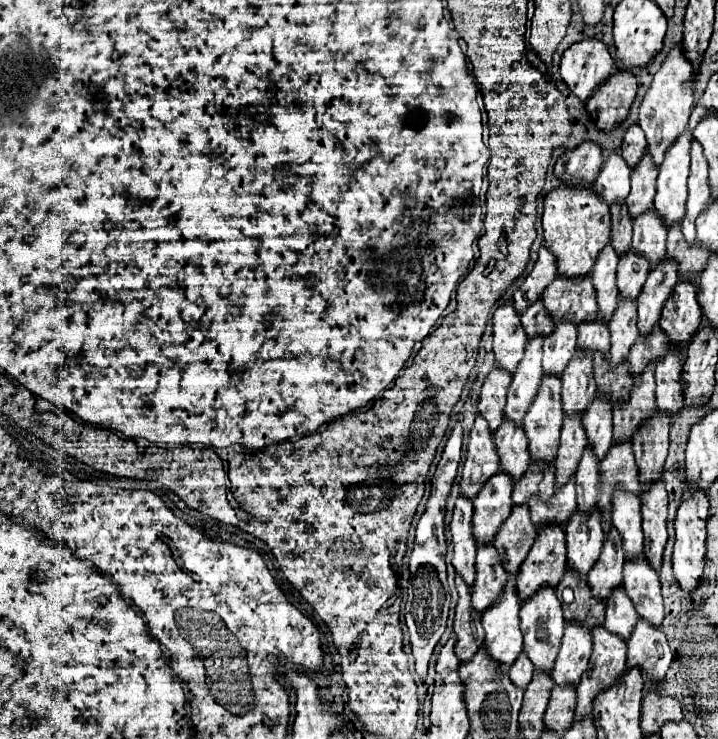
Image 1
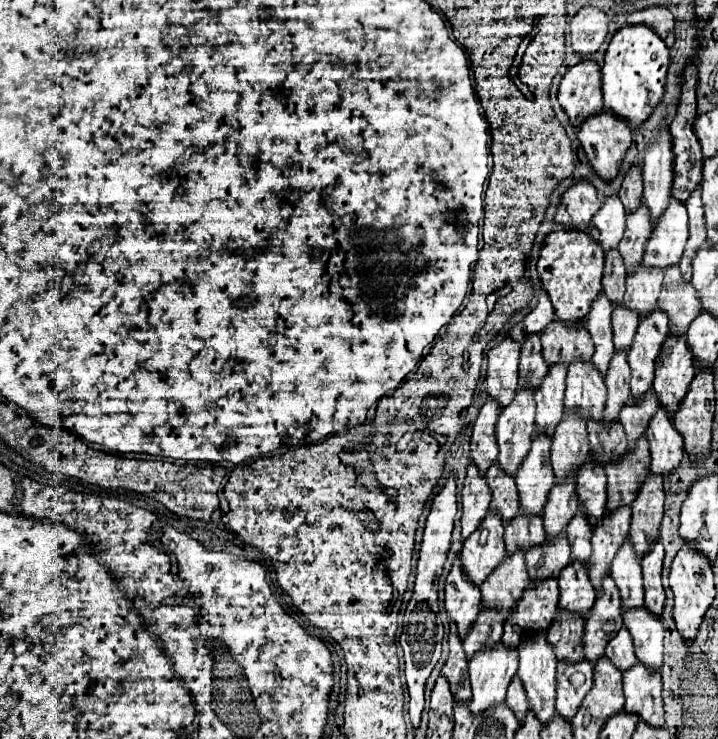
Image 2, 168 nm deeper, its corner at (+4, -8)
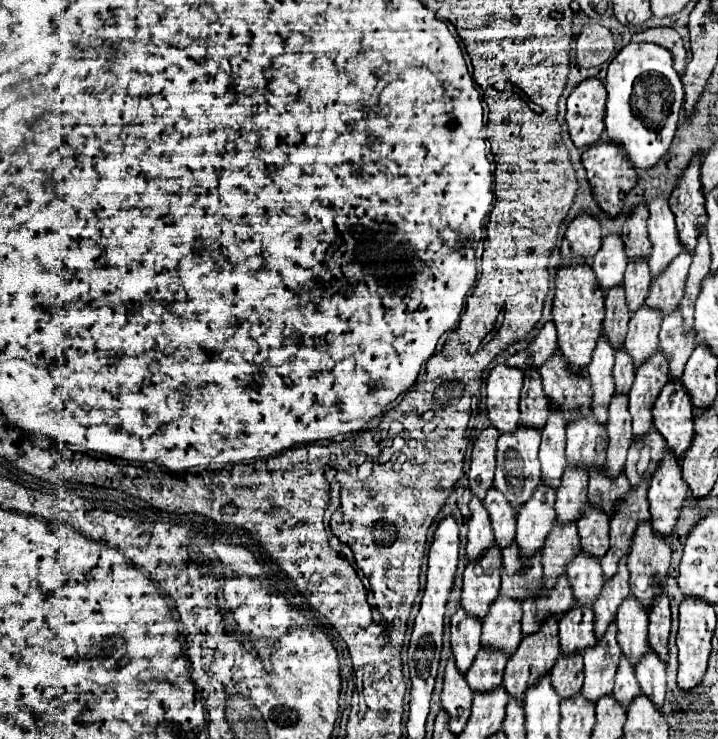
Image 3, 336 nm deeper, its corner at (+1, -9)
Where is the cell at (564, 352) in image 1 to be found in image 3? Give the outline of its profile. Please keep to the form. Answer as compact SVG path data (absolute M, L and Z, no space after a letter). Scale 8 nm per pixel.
M550 406L548 424L542 428L540 462L542 462L542 480L554 490L556 490L556 484L560 484L560 476L564 474L564 468L566 468L564 446L566 446L566 436L564 436L562 410Z

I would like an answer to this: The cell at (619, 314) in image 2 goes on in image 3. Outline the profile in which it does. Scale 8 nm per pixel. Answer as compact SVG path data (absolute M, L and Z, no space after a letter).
M626 348L616 350L616 364L612 370L614 376L614 384L616 384L616 392L614 394L628 394L634 382L634 364L632 358L628 356Z

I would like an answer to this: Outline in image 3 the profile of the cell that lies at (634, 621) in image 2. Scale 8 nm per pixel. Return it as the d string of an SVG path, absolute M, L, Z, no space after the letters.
M650 650L644 660L636 666L636 680L642 688L642 694L662 708L666 698L666 664Z

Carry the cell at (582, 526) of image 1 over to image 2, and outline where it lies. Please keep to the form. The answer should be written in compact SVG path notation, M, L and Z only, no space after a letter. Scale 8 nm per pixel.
M571 561L559 575L559 607L579 613L581 617L589 615L589 609L595 603L595 589L589 579L587 565L581 561Z

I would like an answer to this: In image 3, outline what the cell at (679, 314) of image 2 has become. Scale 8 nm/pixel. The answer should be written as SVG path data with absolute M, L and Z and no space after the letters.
M676 310L662 320L660 350L668 360L668 374L672 380L680 380L684 366L694 350L694 332L686 334L682 328L682 314Z

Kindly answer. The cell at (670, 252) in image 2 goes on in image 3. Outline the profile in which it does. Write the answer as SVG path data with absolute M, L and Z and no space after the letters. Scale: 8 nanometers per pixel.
M682 248L680 256L676 256L676 260L666 268L666 272L652 280L646 306L656 308L662 314L678 310L680 300L684 296L684 284L686 284L690 262L692 262L692 254Z

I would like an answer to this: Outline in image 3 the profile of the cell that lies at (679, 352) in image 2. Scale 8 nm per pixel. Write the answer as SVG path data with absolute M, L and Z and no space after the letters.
M670 380L664 386L652 414L654 426L664 436L668 450L676 458L684 458L694 436L694 408L680 382Z

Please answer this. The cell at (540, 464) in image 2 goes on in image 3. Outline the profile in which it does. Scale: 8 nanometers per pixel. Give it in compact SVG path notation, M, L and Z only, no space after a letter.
M540 484L532 498L520 508L518 512L518 526L516 526L516 544L522 552L522 558L534 556L542 550L548 532L554 526L554 496L556 492L546 484Z

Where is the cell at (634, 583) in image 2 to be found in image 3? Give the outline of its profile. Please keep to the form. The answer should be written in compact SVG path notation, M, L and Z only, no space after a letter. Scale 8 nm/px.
M634 596L626 598L618 608L616 626L618 626L616 640L620 644L620 650L636 666L650 646L648 646L648 614L638 604L638 600L634 600Z

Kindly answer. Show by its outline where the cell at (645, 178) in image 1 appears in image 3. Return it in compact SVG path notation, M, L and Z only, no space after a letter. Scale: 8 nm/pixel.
M636 260L628 262L626 276L624 276L624 290L626 290L626 304L630 312L636 312L636 308L642 308L646 296L648 296L648 284L652 282L648 262Z

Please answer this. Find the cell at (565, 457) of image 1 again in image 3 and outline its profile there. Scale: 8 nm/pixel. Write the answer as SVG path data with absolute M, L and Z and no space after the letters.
M554 524L544 550L542 550L542 568L544 568L544 584L552 588L552 580L566 572L568 560L576 556L580 550L580 538L576 532L576 524Z

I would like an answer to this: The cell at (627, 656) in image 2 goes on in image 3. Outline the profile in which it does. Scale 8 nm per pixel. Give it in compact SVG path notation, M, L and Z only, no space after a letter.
M622 656L618 672L616 672L614 700L618 700L618 704L628 708L628 704L632 704L636 694L640 694L640 686L638 686L636 676L634 676L634 666L628 662L628 658Z

